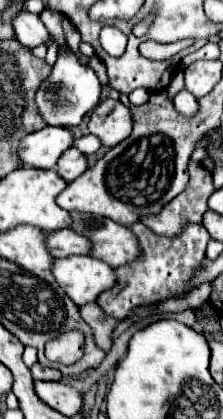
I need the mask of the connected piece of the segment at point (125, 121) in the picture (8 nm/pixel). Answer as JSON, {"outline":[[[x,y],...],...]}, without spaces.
{"outline":[[[103,100],[91,114],[89,120],[89,132],[95,134],[103,146],[111,148],[123,142],[131,134],[133,116],[127,106],[123,106],[119,100]]]}

